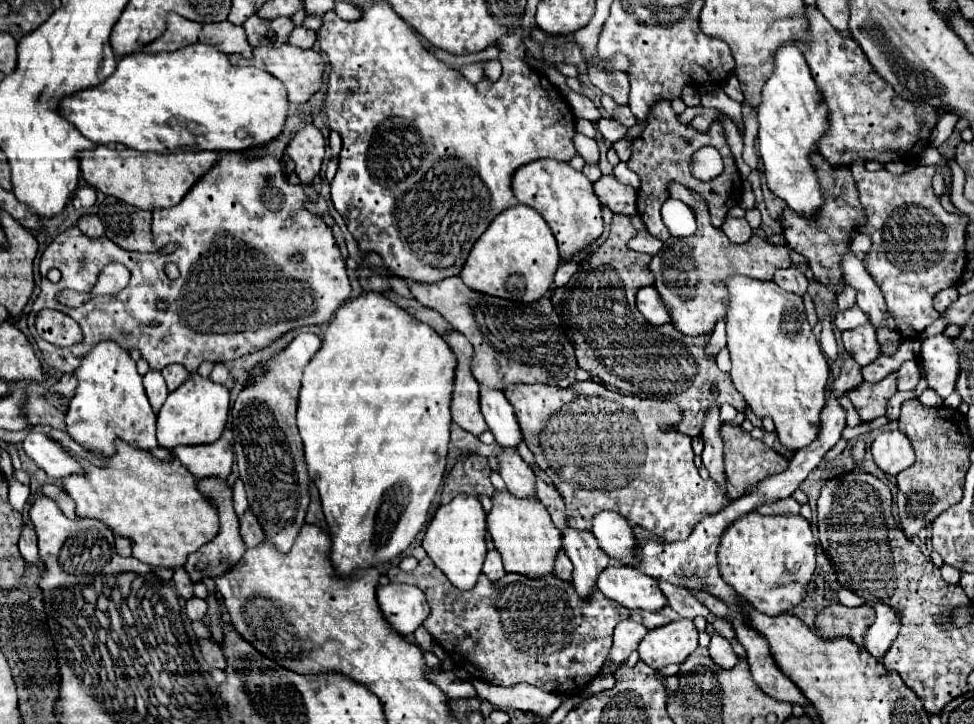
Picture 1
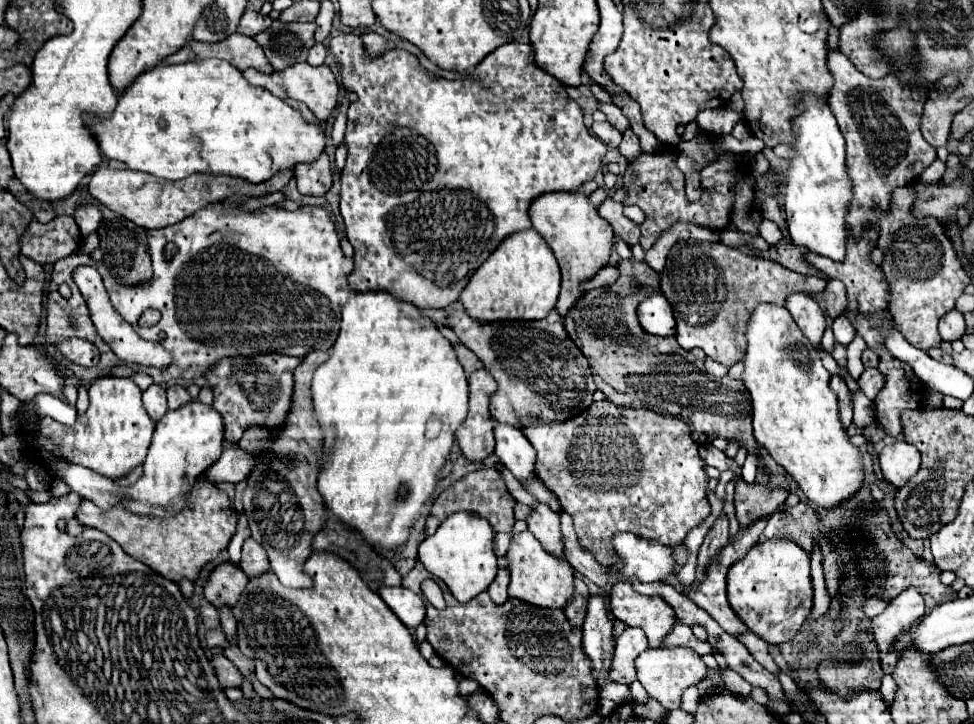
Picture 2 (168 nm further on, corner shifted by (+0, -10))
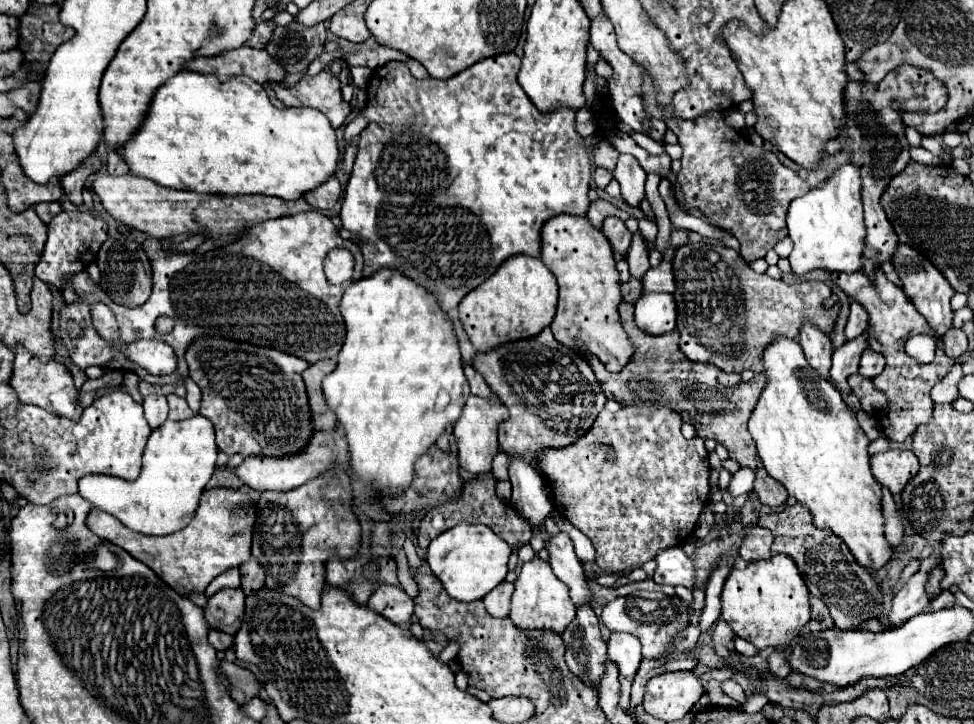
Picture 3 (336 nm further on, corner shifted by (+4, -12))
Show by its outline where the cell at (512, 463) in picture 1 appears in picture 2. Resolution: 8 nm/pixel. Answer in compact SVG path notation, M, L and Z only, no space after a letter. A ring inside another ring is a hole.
M536 503L530 509L530 515L526 519L528 523L528 531L532 531L538 541L556 557L564 557L564 553L560 553L562 545L560 545L560 515L556 511L552 511L546 503Z

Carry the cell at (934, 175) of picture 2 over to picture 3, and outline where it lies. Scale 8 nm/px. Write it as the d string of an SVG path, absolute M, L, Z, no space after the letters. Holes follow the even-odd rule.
M910 147L910 155L912 155L914 161L924 163L924 165L940 165L940 163L942 163L940 157L932 155L930 151L926 151L926 149L922 149L922 147Z

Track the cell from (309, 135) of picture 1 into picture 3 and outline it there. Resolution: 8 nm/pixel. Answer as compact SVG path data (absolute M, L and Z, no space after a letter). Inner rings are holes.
M336 177L328 179L328 183L324 183L324 187L318 187L316 191L310 191L310 195L304 197L304 199L316 211L332 209L336 205L336 201L340 199L340 183L338 183L338 179Z

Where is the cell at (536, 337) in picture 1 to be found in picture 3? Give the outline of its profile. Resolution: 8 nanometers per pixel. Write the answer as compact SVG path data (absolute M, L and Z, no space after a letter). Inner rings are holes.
M548 327L532 339L500 345L492 353L476 353L474 369L510 411L510 419L500 423L498 429L502 451L530 465L544 449L562 449L576 443L608 401L586 359L572 355L568 347L564 349Z

